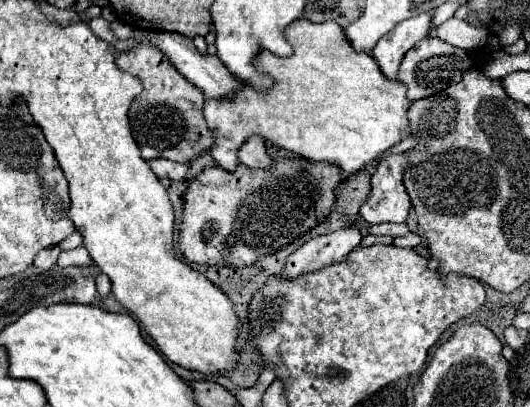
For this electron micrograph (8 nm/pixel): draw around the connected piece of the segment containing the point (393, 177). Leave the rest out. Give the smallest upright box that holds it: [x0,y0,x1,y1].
[361,152,411,224]

